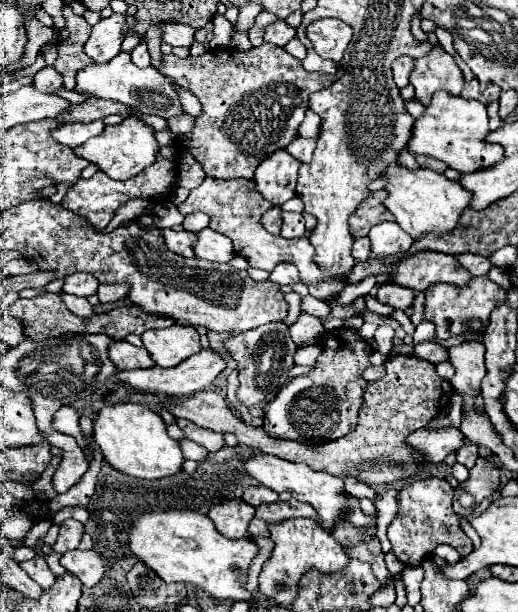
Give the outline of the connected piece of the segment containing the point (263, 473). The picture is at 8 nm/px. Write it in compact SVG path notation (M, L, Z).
M254 453L250 455L248 459L242 459L242 465L244 469L248 471L248 475L252 475L260 485L266 485L268 489L274 489L276 493L282 493L282 491L290 491L298 501L304 501L304 503L310 503L322 523L326 527L334 527L336 521L340 521L342 513L348 511L348 521L354 525L354 527L364 527L364 525L370 525L366 537L374 535L376 531L376 519L372 517L366 517L362 511L360 511L360 505L358 505L358 499L354 497L348 497L348 493L344 491L344 481L342 479L336 479L332 475L326 475L326 473L316 473L312 471L308 465L304 463L292 463L292 461L284 461L276 455L268 455L268 453Z

